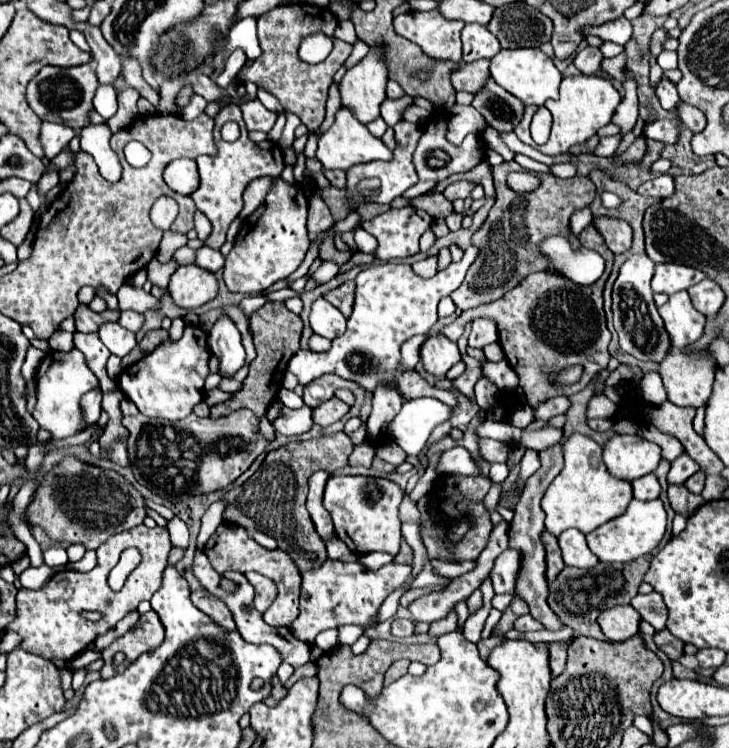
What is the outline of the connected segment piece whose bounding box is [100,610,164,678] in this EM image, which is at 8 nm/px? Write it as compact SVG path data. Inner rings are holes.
M146 612L144 616L140 616L138 624L128 630L124 636L120 636L118 640L112 642L112 646L108 646L104 652L102 652L102 658L104 658L104 668L100 670L102 678L112 678L116 676L118 672L122 672L134 658L138 658L140 654L144 652L150 652L154 650L160 642L164 640L164 630L162 630L162 624L158 620L158 614L156 612ZM116 652L122 652L126 658L122 664L114 666L112 660L114 660L114 654Z

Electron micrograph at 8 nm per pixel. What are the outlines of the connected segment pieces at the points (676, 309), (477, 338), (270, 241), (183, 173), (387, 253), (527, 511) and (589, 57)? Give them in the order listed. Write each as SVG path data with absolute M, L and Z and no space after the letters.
M684 290L670 296L668 302L658 308L658 312L672 338L672 348L676 350L682 350L688 344L696 342L704 332L706 318L692 306L690 296Z
M476 318L472 322L472 332L468 336L468 346L484 348L490 342L498 340L498 328L490 318Z
M282 178L276 180L268 192L264 206L260 206L242 224L236 236L232 252L226 256L224 282L230 292L260 294L274 282L288 278L304 260L308 252L308 230L306 230L308 200L300 186L286 184Z
M188 158L174 160L172 164L166 166L164 180L178 194L192 194L198 188L196 162L194 160L188 160Z
M404 206L398 210L390 208L388 212L362 222L362 228L378 240L374 256L388 262L416 254L418 240L426 230L432 228L432 222L434 218L430 218L428 212Z
M554 444L546 450L540 452L540 462L542 466L538 468L538 472L534 472L528 480L526 480L526 488L522 492L522 498L516 506L516 514L514 520L510 522L510 548L518 548L518 552L522 552L522 572L518 572L518 588L516 588L516 596L522 598L528 608L530 614L540 620L544 624L546 630L560 630L564 624L558 620L558 616L548 608L546 604L546 596L548 596L548 582L546 582L546 562L544 562L544 546L540 540L542 528L544 528L544 512L540 508L540 500L546 492L546 488L550 486L550 482L560 474L564 462L562 462L562 446Z
M588 46L584 50L580 50L574 58L574 66L582 72L582 74L596 74L600 70L600 62L602 62L602 52L594 46Z

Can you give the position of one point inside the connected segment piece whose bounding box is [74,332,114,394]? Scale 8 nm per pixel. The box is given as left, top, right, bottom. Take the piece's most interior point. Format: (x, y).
(96, 354)

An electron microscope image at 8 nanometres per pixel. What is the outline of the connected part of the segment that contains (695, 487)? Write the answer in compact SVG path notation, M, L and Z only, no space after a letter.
M700 470L700 472L696 472L694 476L690 476L686 482L684 482L684 486L692 492L692 494L700 494L702 492L702 488L704 488L704 472Z

